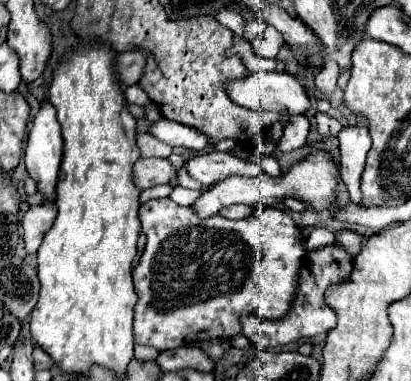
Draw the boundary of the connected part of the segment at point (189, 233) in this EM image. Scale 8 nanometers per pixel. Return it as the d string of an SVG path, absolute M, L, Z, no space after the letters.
M150 199L146 203L140 205L140 219L142 219L142 231L146 233L146 247L144 247L144 253L140 257L140 263L136 265L134 269L134 287L136 287L136 293L138 293L138 303L134 307L136 315L134 315L134 341L140 343L140 345L150 345L150 347L156 347L158 351L164 351L164 349L176 349L180 345L192 345L196 341L202 341L202 339L216 339L216 337L222 337L222 339L232 339L232 337L238 337L242 335L242 325L240 325L240 315L244 313L258 313L266 319L280 319L280 317L286 317L288 311L292 309L292 301L296 299L296 293L298 293L298 275L300 275L300 267L304 263L304 257L306 257L306 247L302 245L304 237L302 237L302 231L300 227L294 223L294 219L282 211L282 209L276 209L276 207L258 207L250 217L246 219L238 219L238 221L232 221L232 219L226 219L222 215L212 215L208 219L200 219L192 207L180 207L176 205L172 199Z

